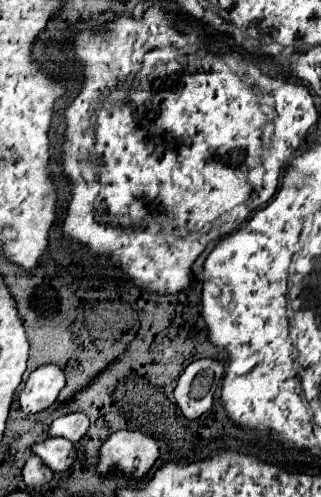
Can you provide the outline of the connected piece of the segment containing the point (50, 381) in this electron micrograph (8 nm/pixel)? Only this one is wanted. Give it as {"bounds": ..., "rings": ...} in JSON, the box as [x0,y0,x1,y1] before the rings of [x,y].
{"bounds":[19,364,65,414],"rings":[[[55,364],[39,366],[35,372],[29,374],[23,390],[19,392],[21,410],[35,414],[49,408],[57,400],[63,386],[65,386],[65,374],[59,366]]]}

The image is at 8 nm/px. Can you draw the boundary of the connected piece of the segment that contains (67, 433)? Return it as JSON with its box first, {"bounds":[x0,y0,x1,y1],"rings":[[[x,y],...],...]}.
{"bounds":[49,412,89,442],"rings":[[[73,412],[53,420],[49,428],[49,436],[61,436],[71,442],[77,442],[87,428],[89,428],[89,418],[83,412]]]}

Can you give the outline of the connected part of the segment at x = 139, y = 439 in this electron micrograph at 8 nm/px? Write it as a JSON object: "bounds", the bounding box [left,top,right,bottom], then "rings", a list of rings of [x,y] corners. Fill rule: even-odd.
{"bounds":[97,430,159,480],"rings":[[[119,430],[115,434],[109,436],[109,440],[103,444],[101,448],[101,460],[99,460],[99,466],[97,470],[101,474],[109,472],[109,470],[119,470],[119,472],[125,472],[129,474],[133,468],[139,468],[139,480],[145,476],[145,472],[155,464],[159,456],[159,442],[155,436],[147,436],[139,430]]]}

